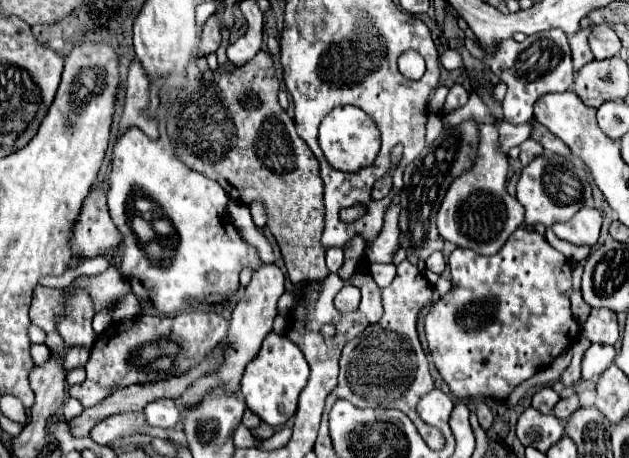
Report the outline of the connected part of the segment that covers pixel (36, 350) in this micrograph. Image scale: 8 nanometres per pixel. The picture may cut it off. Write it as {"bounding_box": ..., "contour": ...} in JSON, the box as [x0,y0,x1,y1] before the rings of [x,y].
{"bounding_box":[30,344,51,365],"contour":[[[33,344],[30,354],[36,365],[42,365],[51,356],[51,350],[45,344]]]}

